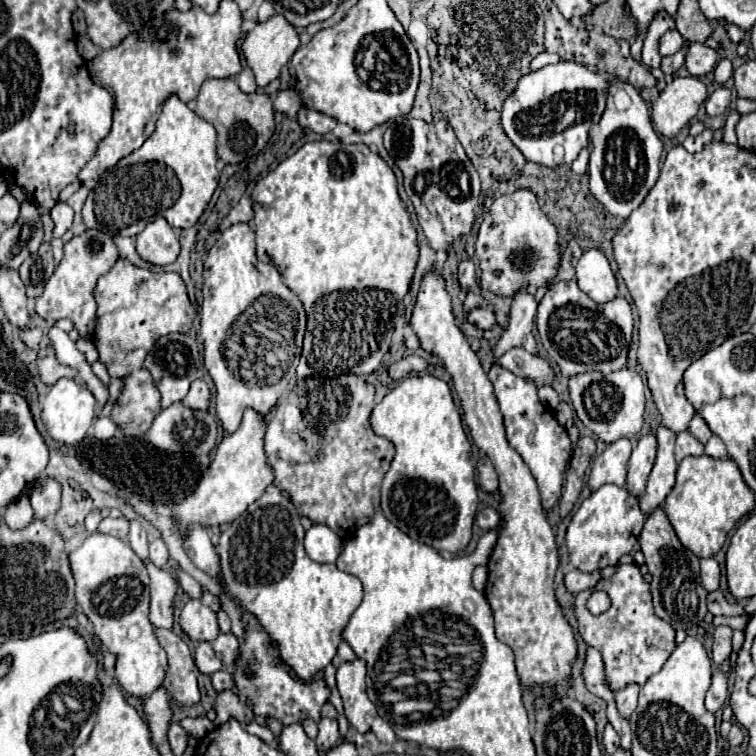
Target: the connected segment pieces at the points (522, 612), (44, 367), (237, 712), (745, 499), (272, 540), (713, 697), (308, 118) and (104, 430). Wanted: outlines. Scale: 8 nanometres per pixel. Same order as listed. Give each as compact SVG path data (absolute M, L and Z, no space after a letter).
M430 271L422 277L410 327L420 337L422 349L444 361L446 371L452 375L456 393L460 395L464 421L470 429L470 435L478 449L492 459L500 477L498 511L504 525L488 561L488 583L484 589L484 595L494 611L496 637L514 651L516 671L524 687L534 683L550 685L562 697L564 681L570 677L570 661L576 657L576 639L552 589L558 567L554 533L546 521L544 509L540 505L540 493L532 473L528 471L528 465L506 441L502 415L492 393L492 383L486 377L476 353L470 349L466 337L454 323L450 293L446 291L446 283L440 273Z
M50 345L38 353L36 365L38 365L38 375L40 375L42 383L46 383L46 385L54 385L62 377L68 377L68 379L74 379L76 377L76 369L66 367L66 365L60 365L56 361L54 351L52 351Z
M220 691L214 709L216 709L216 719L214 719L216 725L226 723L228 719L238 719L242 725L246 725L254 719L252 709L244 705L234 691Z
M698 455L682 459L678 465L676 483L662 507L680 543L696 557L712 557L724 545L730 529L754 509L754 493L744 483L738 465L732 459Z
M270 485L258 501L232 521L228 531L220 535L216 551L220 555L224 591L244 611L256 615L272 643L280 649L282 661L290 665L300 679L310 681L334 659L338 643L342 641L342 629L362 601L362 583L354 575L340 571L336 565L320 565L306 555L300 515L292 501L276 485Z
M716 669L712 673L712 685L706 693L706 709L716 713L726 703L726 699L728 699L728 677L720 669Z
M308 107L300 109L298 123L300 123L300 127L308 127L314 133L320 133L320 135L324 135L324 133L328 133L328 131L332 131L336 127L336 121L332 117L324 115L324 113L316 111L316 109L308 109Z
M98 417L98 419L94 421L92 435L94 435L96 439L106 441L106 439L110 439L114 433L116 433L116 425L114 425L110 419L106 419L106 417Z

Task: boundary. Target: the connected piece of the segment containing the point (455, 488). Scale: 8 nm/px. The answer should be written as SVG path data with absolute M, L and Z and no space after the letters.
M412 375L402 379L374 409L370 417L376 435L390 439L396 447L396 455L382 481L382 511L398 529L412 539L432 545L438 551L458 553L466 549L472 537L478 507L475 467L470 461L470 441L462 427L458 407L452 401L452 393L446 381L434 375Z

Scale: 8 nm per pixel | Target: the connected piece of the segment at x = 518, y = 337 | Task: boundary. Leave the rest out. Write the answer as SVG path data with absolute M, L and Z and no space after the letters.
M524 287L512 297L510 305L510 323L508 329L500 335L498 343L492 347L494 357L498 359L512 347L524 347L530 353L538 353L536 339L532 335L532 325L534 325L534 315L536 315L536 299L530 295Z

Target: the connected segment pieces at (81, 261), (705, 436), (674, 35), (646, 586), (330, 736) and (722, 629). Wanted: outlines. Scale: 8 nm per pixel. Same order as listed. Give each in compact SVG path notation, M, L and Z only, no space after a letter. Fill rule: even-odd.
M86 229L80 235L74 235L64 245L64 259L56 267L54 275L48 279L44 293L36 299L36 313L46 321L56 323L66 317L74 323L82 339L92 339L96 325L96 301L94 287L100 275L106 275L118 259L118 247L112 241L112 235L100 229Z
M698 413L692 417L692 421L690 421L688 429L690 429L690 433L692 433L698 441L702 441L702 443L706 443L706 441L712 437L710 427L704 423L704 419L702 419Z
M670 29L666 31L662 37L660 37L660 53L666 57L666 55L674 55L676 51L680 51L684 47L684 39L682 35L676 31L676 29Z
M636 563L620 565L610 579L600 579L594 589L578 593L574 599L574 611L578 621L578 633L582 635L582 639L586 641L586 645L596 647L602 653L604 683L612 691L618 691L630 683L644 685L650 675L662 669L662 665L676 647L676 631L670 623L664 623L664 619L654 613L650 583L642 577ZM592 591L606 591L612 599L610 609L598 617L592 617L592 613L586 609L586 601Z
M322 719L318 723L318 737L316 737L316 745L320 751L328 751L334 745L338 745L340 741L340 731L338 731L338 721L336 719Z
M728 625L716 627L714 633L714 647L712 647L712 665L722 665L732 653L732 629Z

